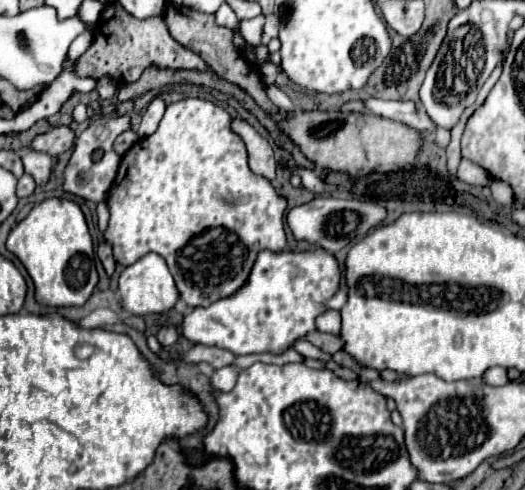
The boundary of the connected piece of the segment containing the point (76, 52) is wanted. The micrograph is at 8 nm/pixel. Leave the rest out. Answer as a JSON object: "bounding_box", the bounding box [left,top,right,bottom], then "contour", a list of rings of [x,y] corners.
{"bounding_box":[68,31,93,63],"contour":[[[83,31],[83,33],[71,43],[71,49],[69,49],[68,56],[73,63],[83,55],[83,51],[87,51],[87,47],[91,45],[91,39],[93,39],[93,33],[91,33],[91,31]]]}

